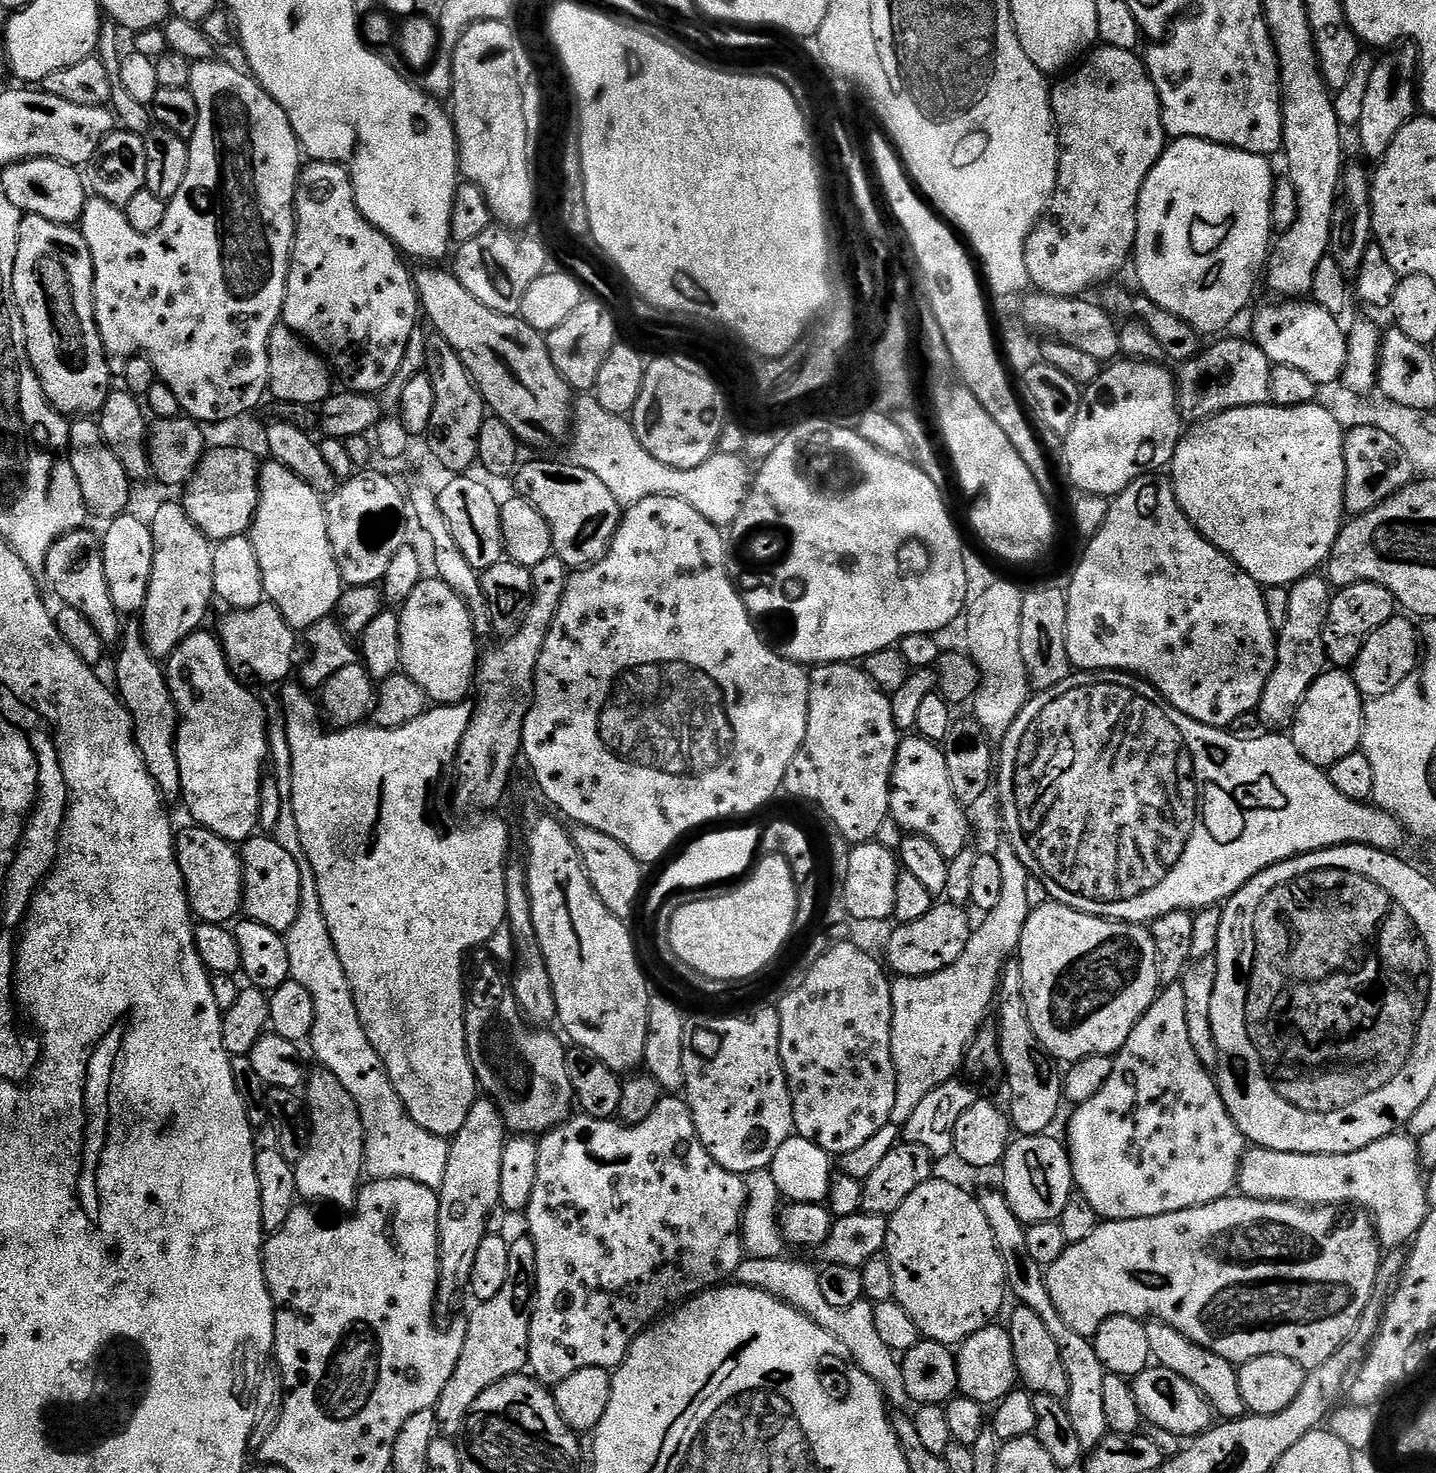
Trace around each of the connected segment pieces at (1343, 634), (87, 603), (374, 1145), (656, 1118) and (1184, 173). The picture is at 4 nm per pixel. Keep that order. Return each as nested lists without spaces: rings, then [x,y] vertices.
[[[1362,580],[1359,584],[1347,584],[1345,588],[1339,589],[1332,597],[1322,630],[1327,663],[1345,670],[1351,669],[1362,650],[1364,639],[1374,634],[1378,626],[1386,626],[1386,622],[1390,622],[1397,612],[1396,600],[1390,594],[1390,590],[1386,590],[1386,586]]]
[[[89,530],[67,532],[50,546],[50,554],[46,554],[46,566],[42,573],[48,579],[54,595],[66,608],[76,608],[94,626],[98,638],[105,642],[119,641],[122,635],[121,613],[116,611],[114,600],[110,598],[110,588],[106,586],[104,559],[100,549],[101,541]]]
[[[272,722],[268,725],[268,755],[270,772],[277,782],[281,798],[281,813],[274,829],[274,839],[278,846],[282,846],[282,850],[286,850],[286,854],[290,854],[290,858],[294,858],[298,866],[300,909],[284,936],[284,942],[292,971],[291,979],[304,986],[314,1000],[314,1026],[310,1037],[312,1052],[320,1059],[319,1067],[334,1074],[334,1078],[342,1082],[346,1094],[350,1094],[358,1110],[364,1127],[364,1172],[373,1180],[406,1178],[439,1190],[442,1178],[446,1178],[446,1162],[450,1162],[449,1141],[445,1137],[430,1134],[430,1130],[422,1130],[422,1126],[410,1118],[386,1074],[382,1058],[378,1058],[358,1018],[346,970],[342,970],[338,950],[334,950],[334,942],[321,914],[314,870],[310,870],[310,862],[298,838],[292,805],[290,742],[283,723]]]
[[[676,1094],[665,1095],[658,1102],[658,1106],[654,1106],[650,1118],[637,1124],[625,1124],[616,1118],[603,1120],[576,1114],[576,1117],[573,1115],[563,1123],[556,1125],[551,1132],[545,1132],[539,1137],[536,1146],[538,1174],[534,1178],[534,1190],[530,1194],[526,1209],[529,1232],[527,1235],[532,1241],[536,1255],[534,1299],[530,1305],[528,1318],[528,1363],[526,1368],[535,1379],[545,1386],[558,1385],[570,1374],[583,1368],[607,1368],[609,1370],[619,1368],[626,1358],[632,1341],[657,1317],[667,1313],[673,1306],[727,1281],[735,1275],[738,1266],[746,1259],[744,1241],[740,1239],[740,1222],[744,1214],[744,1201],[747,1199],[744,1176],[718,1166],[718,1162],[714,1162],[714,1158],[710,1158],[710,1154],[702,1146],[696,1133],[692,1112],[688,1109],[688,1101],[679,1095],[676,1095],[677,1097],[672,1095]]]
[[[1181,136],[1173,139],[1165,147],[1158,162],[1150,170],[1146,182],[1138,198],[1138,230],[1136,231],[1136,247],[1134,249],[1134,264],[1136,260],[1136,276],[1140,279],[1139,291],[1148,299],[1153,300],[1162,310],[1177,316],[1186,322],[1197,333],[1220,332],[1248,303],[1252,300],[1252,291],[1256,288],[1256,279],[1261,279],[1268,262],[1270,245],[1274,240],[1272,227],[1272,176],[1273,161],[1266,156],[1250,154],[1237,148],[1227,148],[1225,144],[1215,144],[1209,140],[1199,140],[1193,136]]]

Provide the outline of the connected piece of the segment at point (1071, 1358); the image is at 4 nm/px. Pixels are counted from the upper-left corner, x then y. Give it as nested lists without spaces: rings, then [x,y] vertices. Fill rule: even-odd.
[[[988,1188],[984,1193],[976,1196],[978,1206],[982,1206],[982,1214],[986,1217],[986,1223],[994,1233],[994,1246],[998,1246],[998,1254],[1002,1258],[1004,1267],[1004,1283],[1007,1291],[1017,1296],[1023,1307],[1034,1310],[1038,1318],[1042,1318],[1046,1330],[1050,1330],[1050,1338],[1058,1346],[1058,1354],[1062,1358],[1062,1366],[1068,1379],[1068,1394],[1066,1407],[1070,1414],[1070,1423],[1074,1425],[1074,1435],[1077,1436],[1081,1449],[1091,1450],[1104,1441],[1109,1435],[1110,1429],[1106,1422],[1106,1412],[1102,1406],[1102,1382],[1105,1378],[1104,1367],[1094,1350],[1091,1339],[1066,1326],[1062,1322],[1062,1314],[1054,1310],[1054,1301],[1050,1298],[1050,1290],[1046,1290],[1045,1269],[1028,1252],[1026,1247],[1025,1225],[1010,1210],[1010,1202],[1004,1196],[1003,1191]]]

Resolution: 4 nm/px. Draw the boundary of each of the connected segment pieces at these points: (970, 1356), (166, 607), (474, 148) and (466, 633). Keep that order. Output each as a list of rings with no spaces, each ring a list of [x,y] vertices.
[[[993,1322],[961,1340],[955,1349],[956,1386],[959,1395],[985,1406],[995,1406],[1017,1387],[1016,1359],[1012,1350],[1012,1334],[1007,1327],[999,1328]]]
[[[180,502],[158,505],[150,519],[150,527],[154,540],[154,558],[142,613],[142,635],[144,645],[152,656],[167,658],[191,632],[203,625],[200,623],[208,612],[208,603],[213,603],[214,544],[190,522]]]
[[[480,20],[477,24],[472,24],[464,33],[460,35],[460,40],[456,44],[456,49],[452,55],[452,90],[450,93],[450,115],[452,125],[456,131],[456,149],[460,155],[460,175],[465,181],[478,190],[488,203],[488,209],[492,211],[493,217],[505,229],[524,230],[532,220],[532,215],[536,212],[536,180],[532,177],[532,147],[536,144],[536,131],[540,128],[540,99],[542,93],[537,88],[538,76],[532,73],[532,60],[528,57],[528,52],[524,49],[525,41],[522,39],[519,31],[513,26],[504,24],[503,20]]]
[[[437,578],[421,579],[418,586],[406,598],[399,609],[400,617],[400,667],[399,671],[407,676],[417,688],[423,690],[433,705],[459,704],[469,695],[470,679],[475,669],[476,644],[478,637],[472,628],[471,614],[468,613],[464,602],[454,594],[446,582]]]

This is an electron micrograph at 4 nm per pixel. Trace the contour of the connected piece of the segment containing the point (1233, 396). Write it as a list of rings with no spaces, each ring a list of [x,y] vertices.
[[[1248,338],[1245,340],[1220,340],[1217,344],[1212,344],[1207,348],[1208,345],[1192,359],[1183,361],[1179,365],[1180,373],[1178,371],[1175,373],[1176,405],[1180,411],[1181,421],[1196,426],[1201,420],[1209,420],[1211,416],[1216,416],[1226,410],[1269,403],[1270,374],[1274,366],[1266,358],[1266,354],[1262,354],[1262,350],[1255,342]]]

